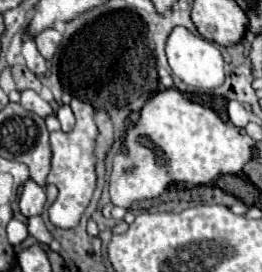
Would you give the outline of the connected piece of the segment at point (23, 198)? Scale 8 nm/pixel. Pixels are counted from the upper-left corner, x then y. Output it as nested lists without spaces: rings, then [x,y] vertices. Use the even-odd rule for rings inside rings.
[[[31,178],[23,184],[21,188],[21,196],[19,196],[19,208],[23,216],[35,216],[43,210],[45,204],[45,186],[37,186],[37,182],[33,182]]]

